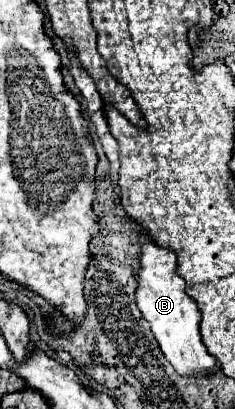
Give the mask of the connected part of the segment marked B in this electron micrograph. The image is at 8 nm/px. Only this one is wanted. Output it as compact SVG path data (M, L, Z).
M139 229L141 243L141 271L137 275L137 307L143 313L145 321L149 321L155 341L163 351L165 359L175 367L175 371L183 377L205 377L211 375L217 367L217 361L209 355L201 341L199 321L201 311L197 303L185 293L185 281L177 273L175 253L163 249L151 241L147 231Z

